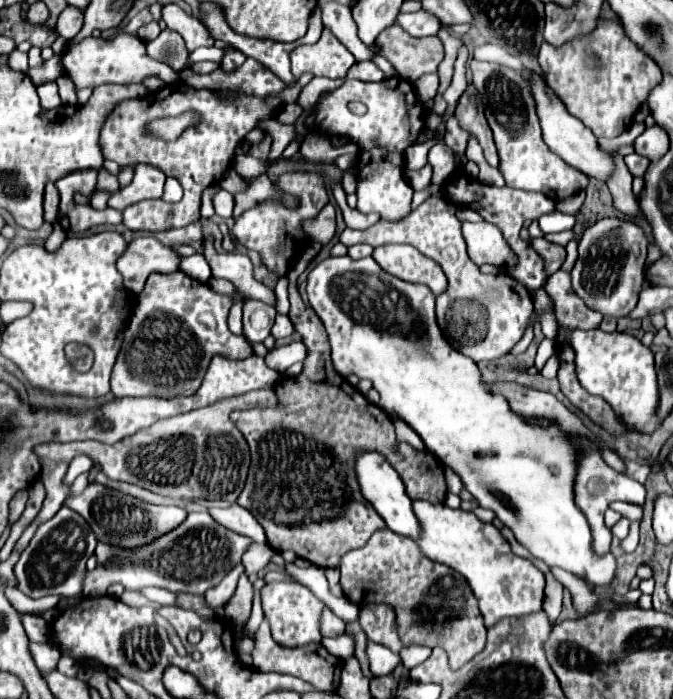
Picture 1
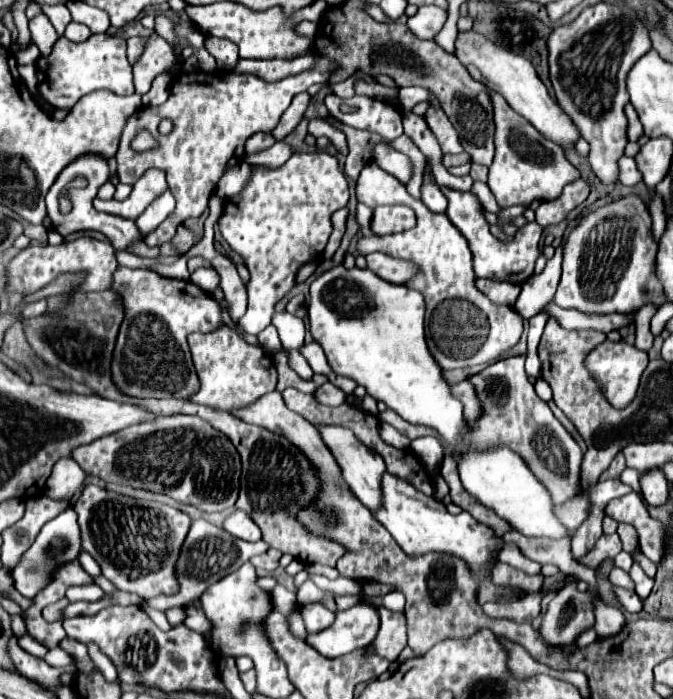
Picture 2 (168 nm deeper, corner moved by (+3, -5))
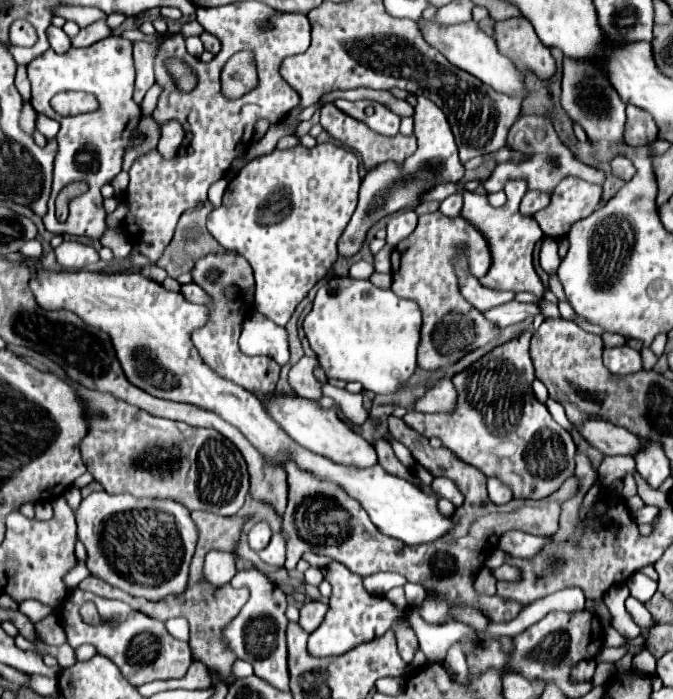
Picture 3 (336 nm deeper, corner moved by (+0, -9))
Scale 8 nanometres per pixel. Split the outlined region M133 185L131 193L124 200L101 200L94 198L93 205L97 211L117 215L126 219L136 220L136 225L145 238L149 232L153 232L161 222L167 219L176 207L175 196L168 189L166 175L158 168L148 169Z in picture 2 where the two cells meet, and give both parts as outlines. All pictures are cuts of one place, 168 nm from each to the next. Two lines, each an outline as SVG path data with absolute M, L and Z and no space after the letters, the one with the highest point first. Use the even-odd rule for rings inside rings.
M158 168L148 169L133 185L131 193L124 200L101 200L94 198L93 205L97 211L136 220L154 199L168 189L166 175Z
M166 189L162 195L154 199L142 215L136 219L136 225L142 233L142 238L145 238L149 232L153 232L161 222L165 221L175 207L176 199L170 189Z

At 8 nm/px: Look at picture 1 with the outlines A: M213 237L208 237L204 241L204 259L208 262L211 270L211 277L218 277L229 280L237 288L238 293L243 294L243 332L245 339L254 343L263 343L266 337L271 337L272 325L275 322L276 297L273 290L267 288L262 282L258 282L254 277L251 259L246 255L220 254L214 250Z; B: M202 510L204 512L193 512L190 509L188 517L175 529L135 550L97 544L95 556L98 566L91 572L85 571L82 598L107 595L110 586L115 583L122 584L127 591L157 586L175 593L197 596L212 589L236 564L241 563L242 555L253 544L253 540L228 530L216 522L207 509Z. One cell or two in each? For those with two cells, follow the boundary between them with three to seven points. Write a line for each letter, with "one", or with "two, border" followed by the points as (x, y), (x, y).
A: two, border (245, 299), (247, 297), (257, 298), (275, 307)
B: one

